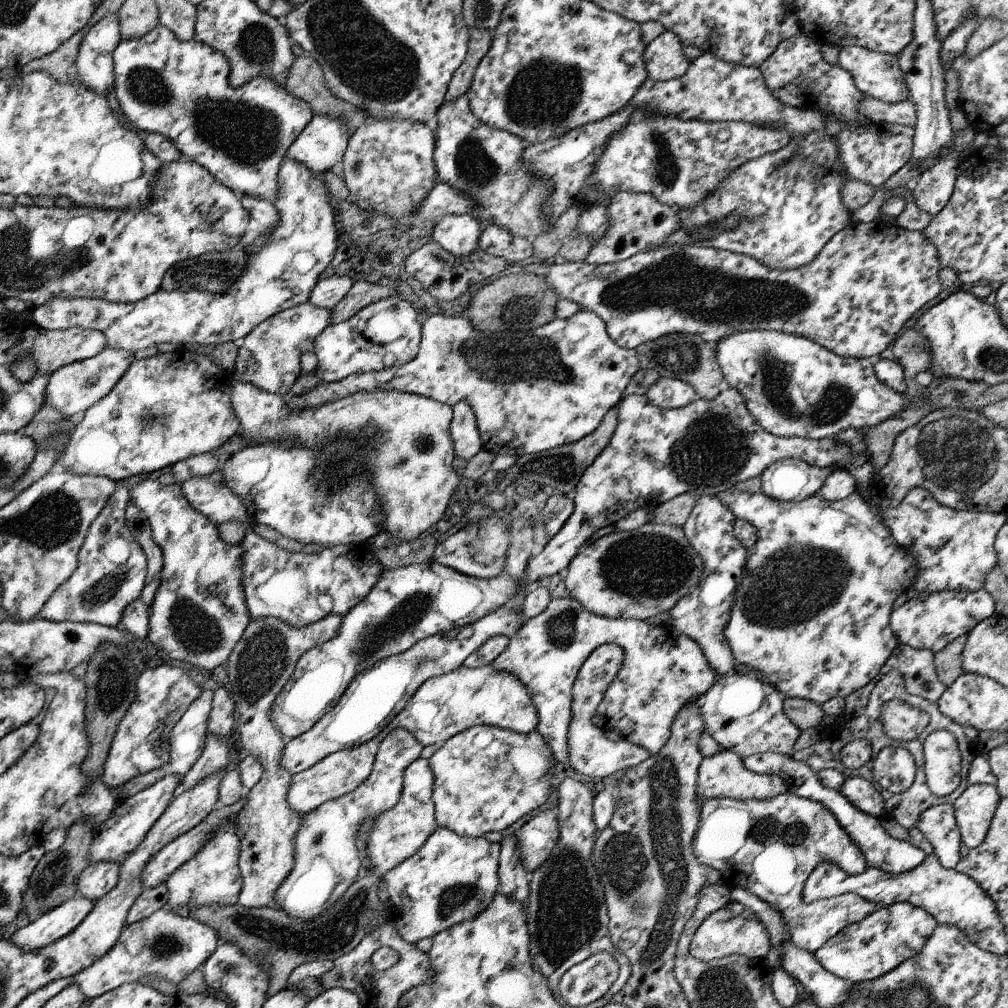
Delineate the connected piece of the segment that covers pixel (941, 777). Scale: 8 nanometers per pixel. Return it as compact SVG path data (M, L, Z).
M940 729L923 744L925 777L929 789L939 797L954 792L961 783L961 752L954 733Z

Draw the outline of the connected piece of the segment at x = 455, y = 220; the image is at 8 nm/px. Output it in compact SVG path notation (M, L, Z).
M469 214L446 215L434 227L430 240L436 241L452 257L463 257L478 250L478 239L483 230L484 226L482 226L476 216Z

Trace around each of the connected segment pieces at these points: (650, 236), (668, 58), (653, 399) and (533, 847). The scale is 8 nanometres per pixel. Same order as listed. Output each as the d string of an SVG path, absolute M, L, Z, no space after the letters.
M618 191L609 200L610 227L588 253L586 262L593 265L617 263L636 253L654 250L663 246L664 239L682 226L682 220L676 208L661 202L650 193Z
M664 31L645 52L647 76L655 81L677 79L687 71L692 60L684 56L683 44L672 31Z
M659 377L645 394L650 404L661 409L686 407L698 398L695 388L677 377Z
M550 809L536 814L514 833L517 834L517 847L520 851L521 863L527 868L530 876L531 872L548 858L559 842L561 832L557 810Z

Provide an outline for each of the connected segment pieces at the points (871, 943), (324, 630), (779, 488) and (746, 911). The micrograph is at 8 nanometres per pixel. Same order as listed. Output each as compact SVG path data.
M903 902L882 906L861 921L845 926L816 952L816 960L834 976L850 984L884 976L905 960L916 956L939 922L923 908Z
M326 615L310 625L297 627L288 621L268 617L251 619L243 638L227 660L228 691L238 712L238 732L241 746L263 765L259 783L244 796L245 805L236 818L236 832L240 836L239 869L243 875L243 890L237 904L244 907L272 907L276 891L282 886L295 866L295 836L303 827L302 815L288 804L292 774L281 764L286 746L284 736L271 720L274 702L295 672L300 658L312 647L318 647L334 638L342 626L343 616Z
M800 459L773 462L761 474L761 492L779 501L800 502L818 495L826 477L836 470L810 466Z
M740 903L730 908L719 908L709 914L696 930L691 939L690 951L700 961L721 959L730 955L744 955L750 959L766 959L771 942L766 927L757 918L752 909Z

